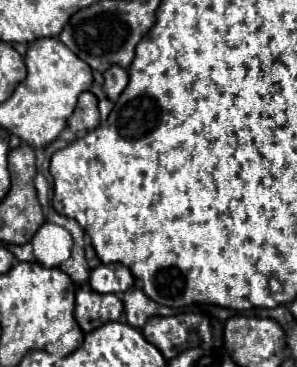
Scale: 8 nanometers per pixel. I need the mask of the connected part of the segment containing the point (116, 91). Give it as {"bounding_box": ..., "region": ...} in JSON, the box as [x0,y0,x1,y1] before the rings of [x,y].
{"bounding_box":[104,66,128,102],"region":[[[110,66],[106,72],[104,72],[104,92],[106,96],[116,102],[116,98],[120,96],[120,92],[126,88],[128,84],[128,72],[122,70],[120,66]]]}

